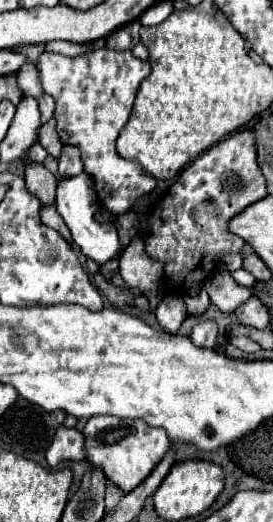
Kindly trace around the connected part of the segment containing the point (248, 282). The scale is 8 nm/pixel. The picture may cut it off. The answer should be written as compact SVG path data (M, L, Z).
M242 268L235 272L232 272L231 275L234 280L242 286L252 287L252 285L254 285L256 282L256 278L252 276L251 273Z

